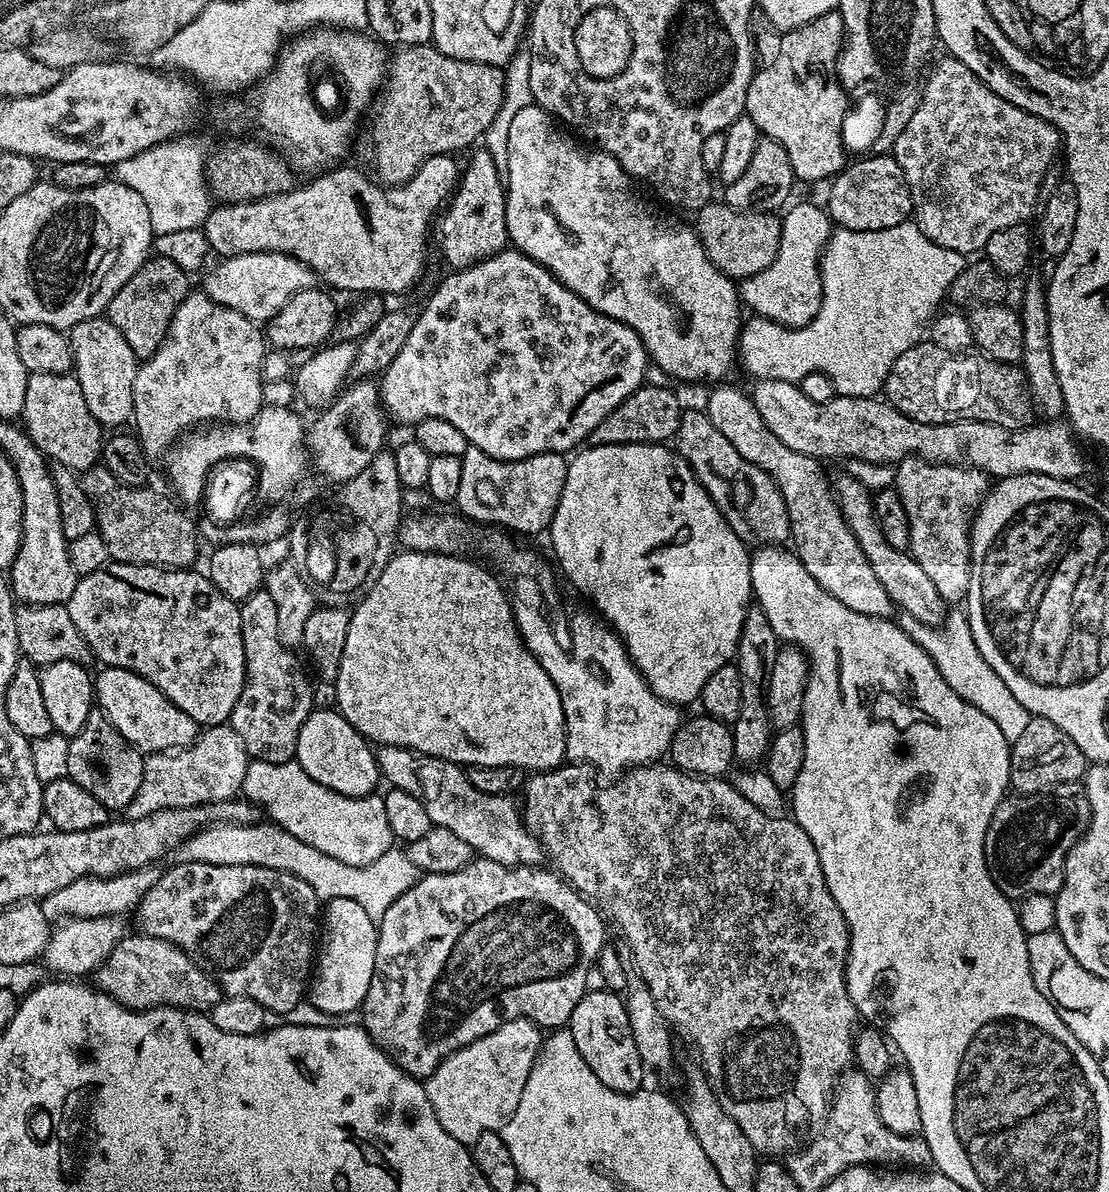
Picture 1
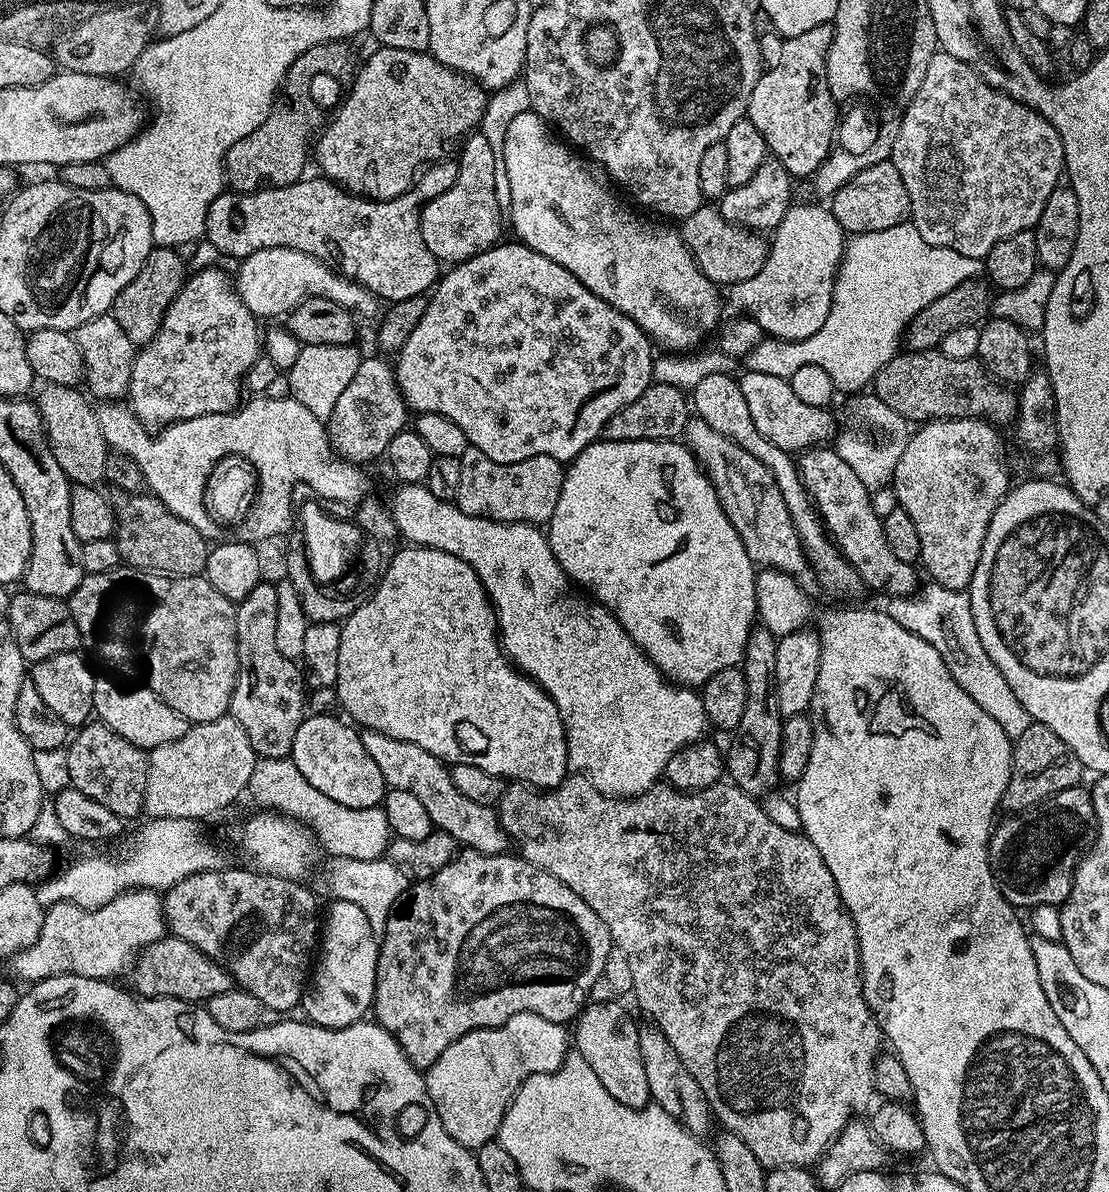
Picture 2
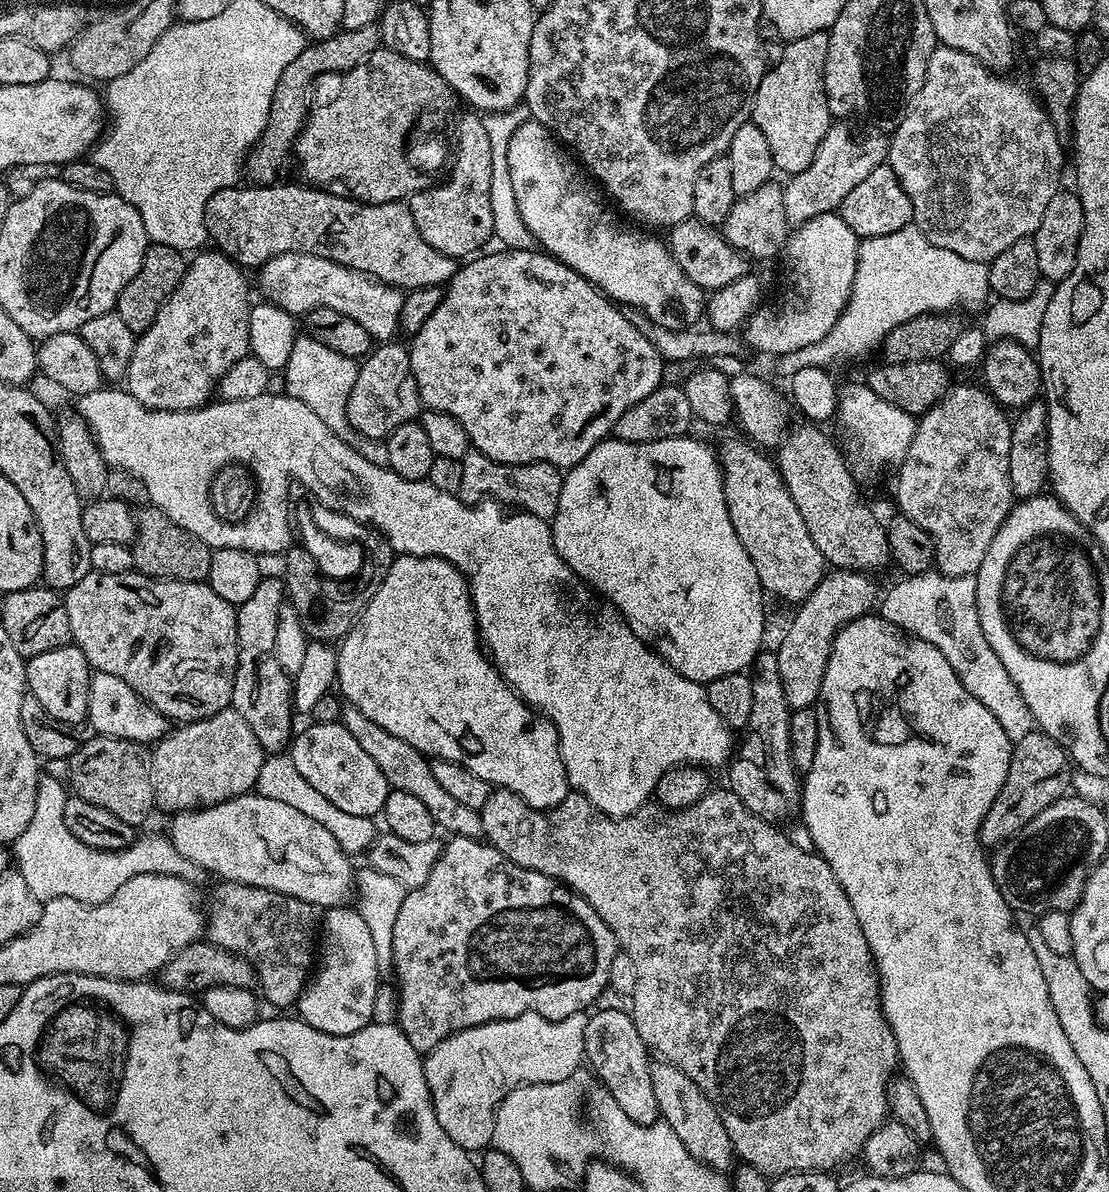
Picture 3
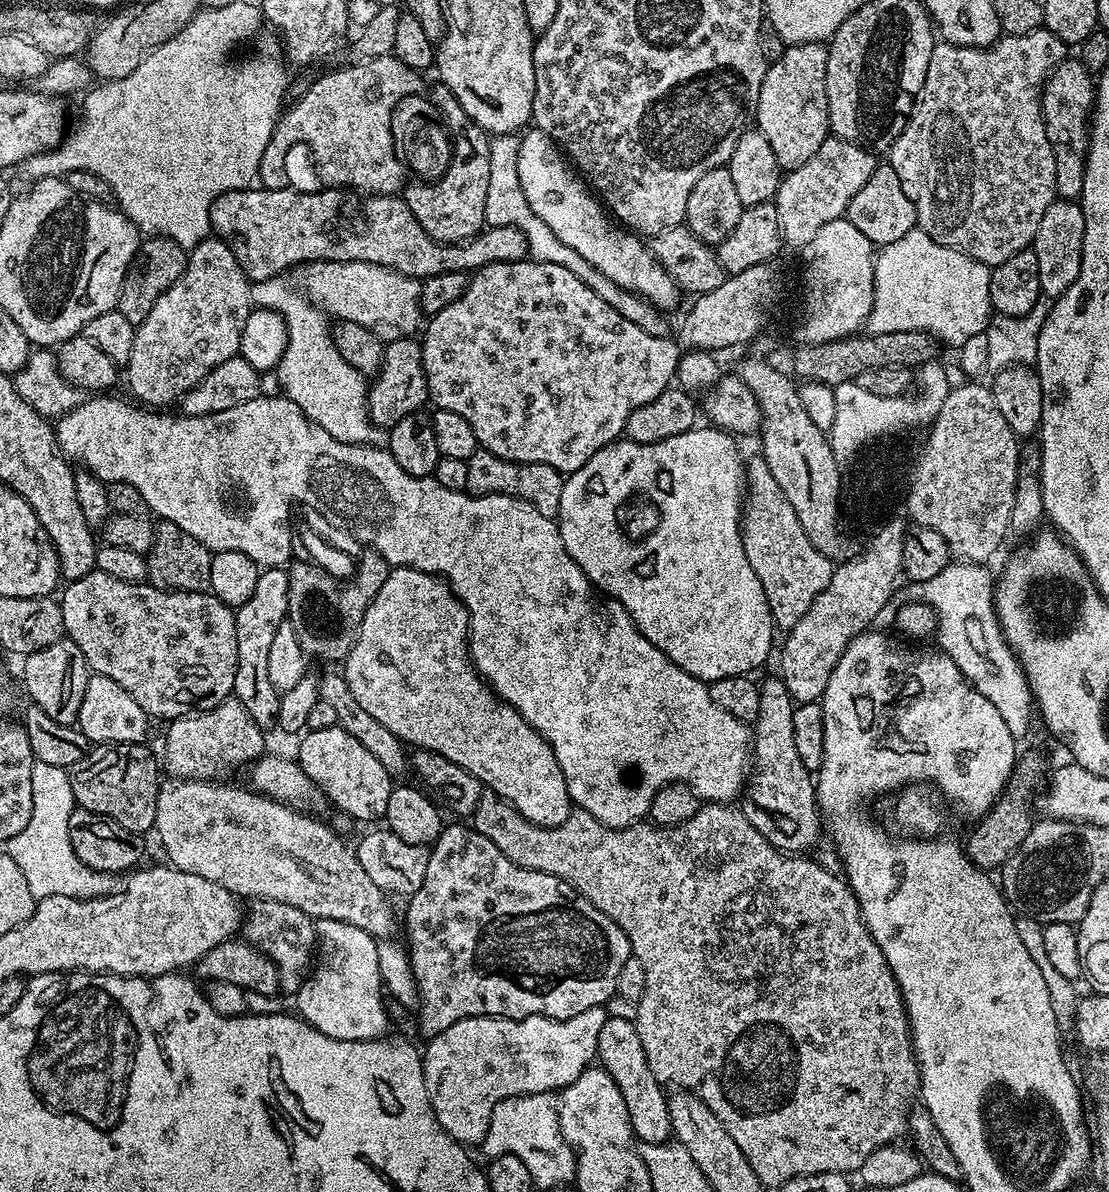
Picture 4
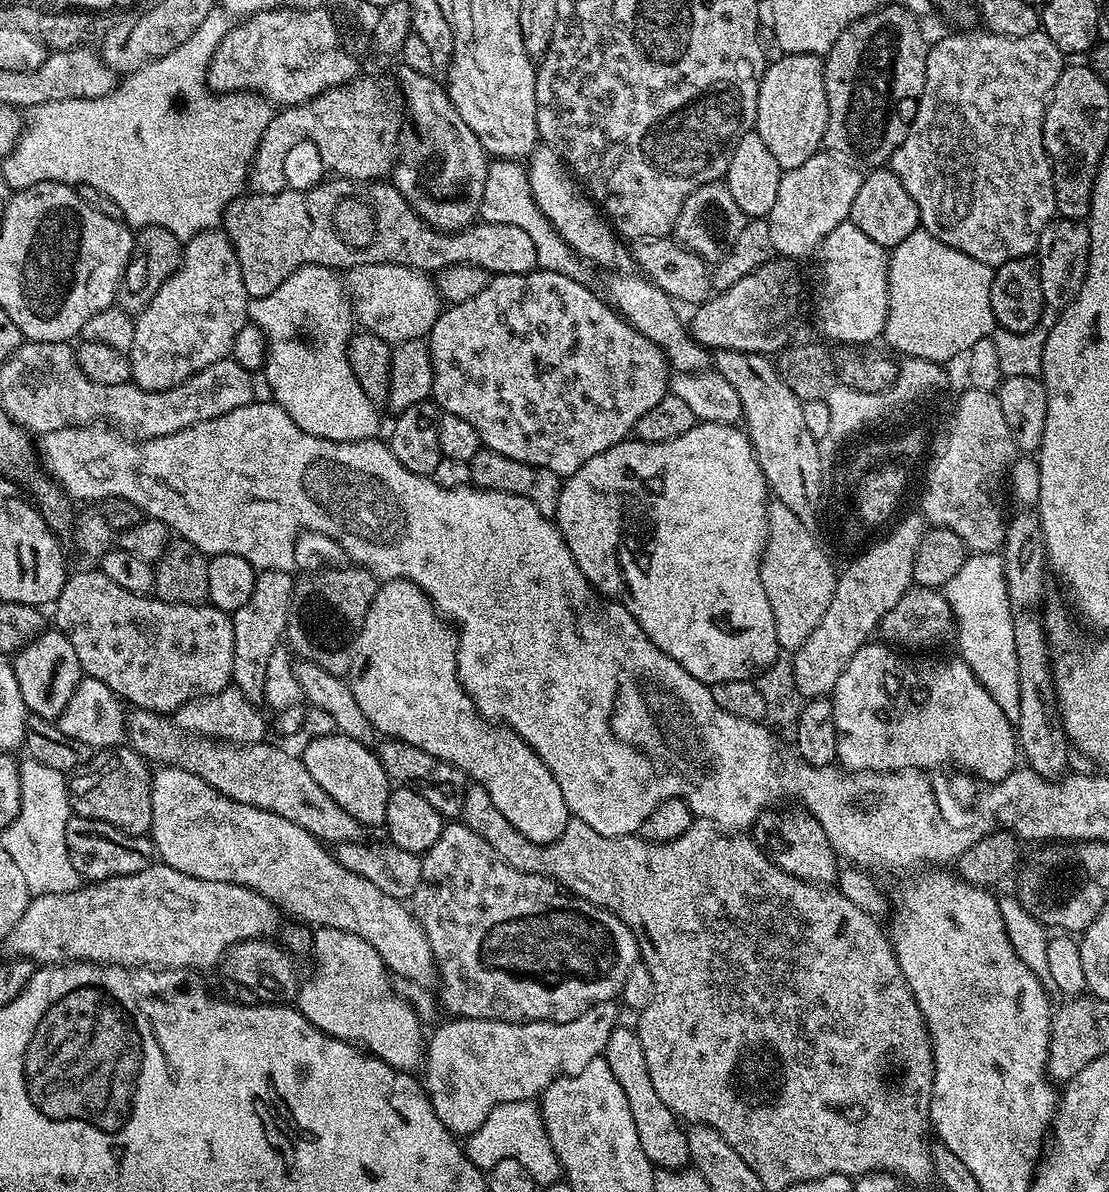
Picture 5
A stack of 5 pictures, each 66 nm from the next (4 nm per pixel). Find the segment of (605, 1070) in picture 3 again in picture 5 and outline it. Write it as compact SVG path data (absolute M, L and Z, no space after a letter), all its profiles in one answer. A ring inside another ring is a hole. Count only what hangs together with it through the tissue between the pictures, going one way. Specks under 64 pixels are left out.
M615 1028L606 1042L602 1059L610 1066L614 1079L626 1094L626 1102L630 1102L630 1114L634 1114L634 1130L638 1130L638 1142L642 1142L642 1150L646 1158L657 1169L680 1170L689 1163L688 1133L679 1128L678 1117L672 1113L670 1106L658 1098L654 1090L654 1081L650 1078L650 1069L646 1067L646 1054L642 1050L642 1042L636 1031Z

